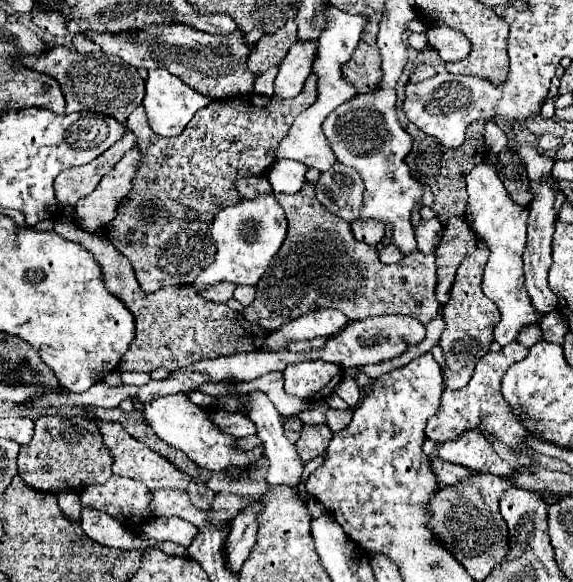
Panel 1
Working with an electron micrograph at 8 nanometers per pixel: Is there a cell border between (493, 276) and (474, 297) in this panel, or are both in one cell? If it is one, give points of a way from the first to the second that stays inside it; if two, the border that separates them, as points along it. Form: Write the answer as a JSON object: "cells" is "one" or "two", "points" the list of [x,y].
{"cells":"two","points":[[481,242],[489,245],[490,249],[490,257],[484,268],[481,283],[482,290],[498,306],[501,314],[500,322],[494,328],[494,341]]}

